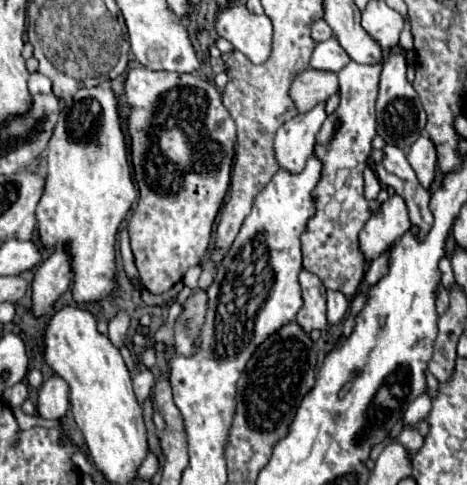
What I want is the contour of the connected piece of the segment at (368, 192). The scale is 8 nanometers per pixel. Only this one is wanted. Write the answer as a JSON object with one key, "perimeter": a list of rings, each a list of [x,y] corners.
{"perimeter":[[[366,167],[366,171],[364,171],[364,197],[376,199],[378,193],[380,193],[380,181],[378,181],[376,173],[370,167]]]}

